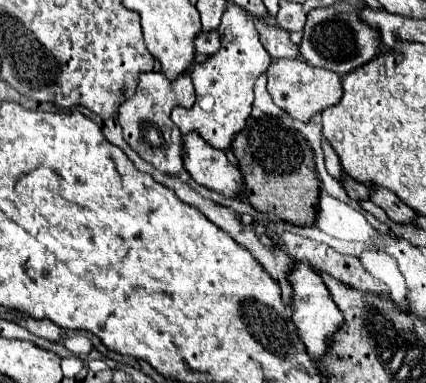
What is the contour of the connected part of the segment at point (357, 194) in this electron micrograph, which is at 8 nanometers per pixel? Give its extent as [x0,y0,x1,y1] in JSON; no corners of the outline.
[344,175,370,201]

